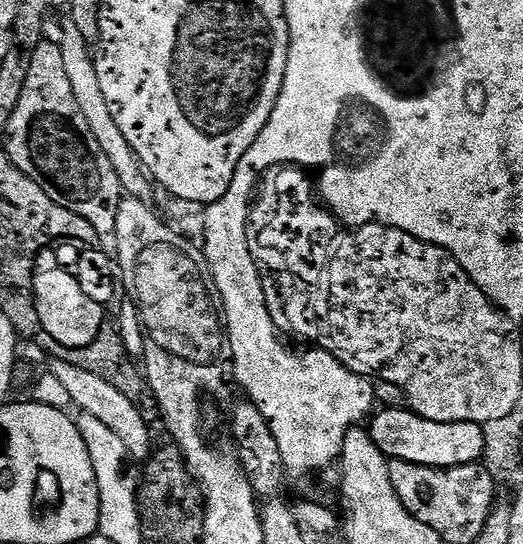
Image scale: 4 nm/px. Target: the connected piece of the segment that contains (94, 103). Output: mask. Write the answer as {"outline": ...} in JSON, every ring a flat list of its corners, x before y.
{"outline":[[69,18,63,19,60,43,68,82,72,82,72,94,76,94,76,102,80,102,80,111,88,121,88,130,92,130,96,142,100,142,100,148,104,150,104,154,108,154,112,170,116,170,122,183,123,193,130,198,149,197,150,188,152,189,151,177,144,171,137,154,128,146,128,138,124,138,120,126,116,126,116,118,112,118,112,110,108,110,108,98,104,98,104,93,100,90,100,78,96,78,91,45,84,38,84,34,76,30,76,22,72,22]]}

